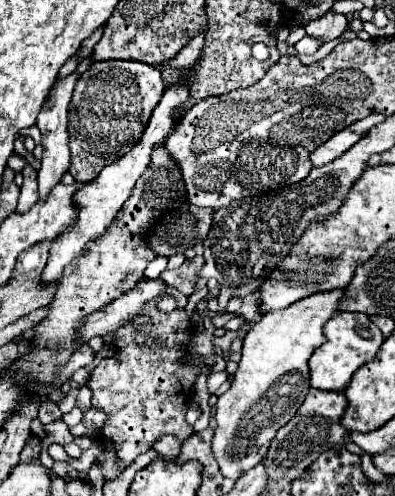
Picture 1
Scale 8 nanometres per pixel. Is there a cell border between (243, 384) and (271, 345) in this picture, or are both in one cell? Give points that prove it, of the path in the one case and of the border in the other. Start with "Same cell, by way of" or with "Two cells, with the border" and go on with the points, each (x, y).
Same cell, by way of (270, 375)

